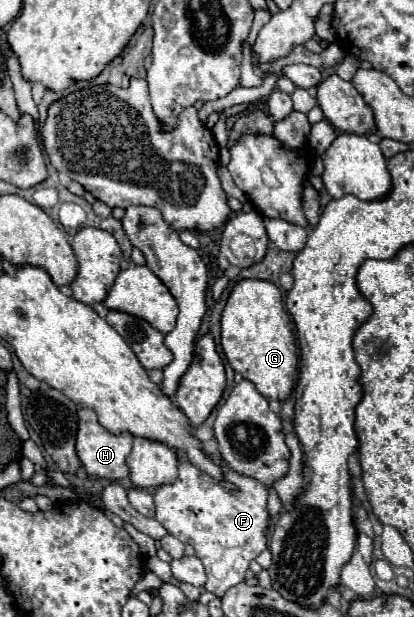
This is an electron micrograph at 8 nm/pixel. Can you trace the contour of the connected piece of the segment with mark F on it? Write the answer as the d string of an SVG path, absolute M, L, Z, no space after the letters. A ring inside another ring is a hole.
M182 461L178 465L178 479L154 491L156 521L160 521L170 535L178 537L182 543L190 543L196 549L196 557L204 563L208 575L204 587L218 597L244 581L250 561L254 561L266 549L264 531L270 525L266 509L268 487L252 477L232 471L230 467L226 469L226 465L224 475L236 485L234 493L226 491L222 483L198 471L192 463Z

